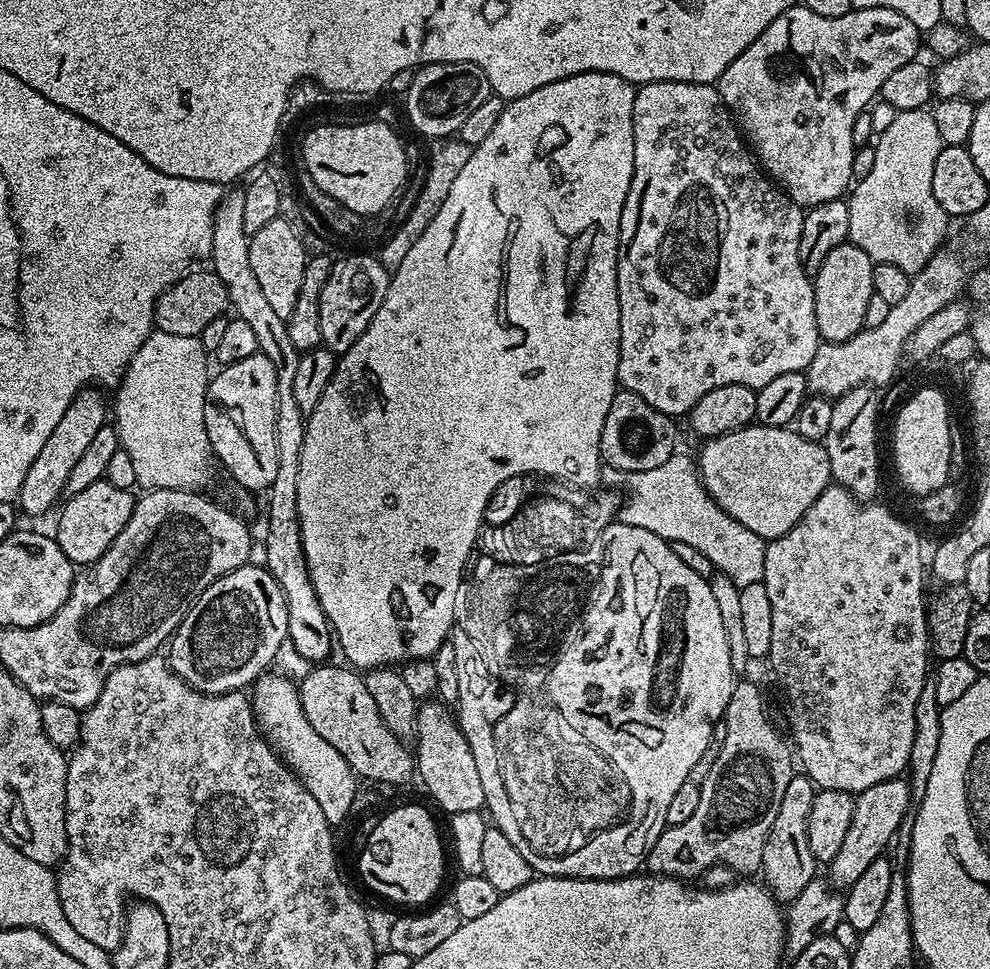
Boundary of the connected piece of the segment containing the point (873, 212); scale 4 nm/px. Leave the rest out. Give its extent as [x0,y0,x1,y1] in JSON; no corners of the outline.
[847,108,950,277]

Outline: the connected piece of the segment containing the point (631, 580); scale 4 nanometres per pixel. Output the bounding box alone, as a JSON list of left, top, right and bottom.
[458,522,734,880]

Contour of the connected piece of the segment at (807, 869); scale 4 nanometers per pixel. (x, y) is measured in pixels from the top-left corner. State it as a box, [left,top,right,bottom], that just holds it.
[760,775,818,902]

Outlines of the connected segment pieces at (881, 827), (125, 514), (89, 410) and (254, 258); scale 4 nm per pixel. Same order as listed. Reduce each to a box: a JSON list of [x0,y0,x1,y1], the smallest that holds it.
[[826,778,912,889],[54,479,136,566],[18,386,110,516],[248,218,309,322]]

